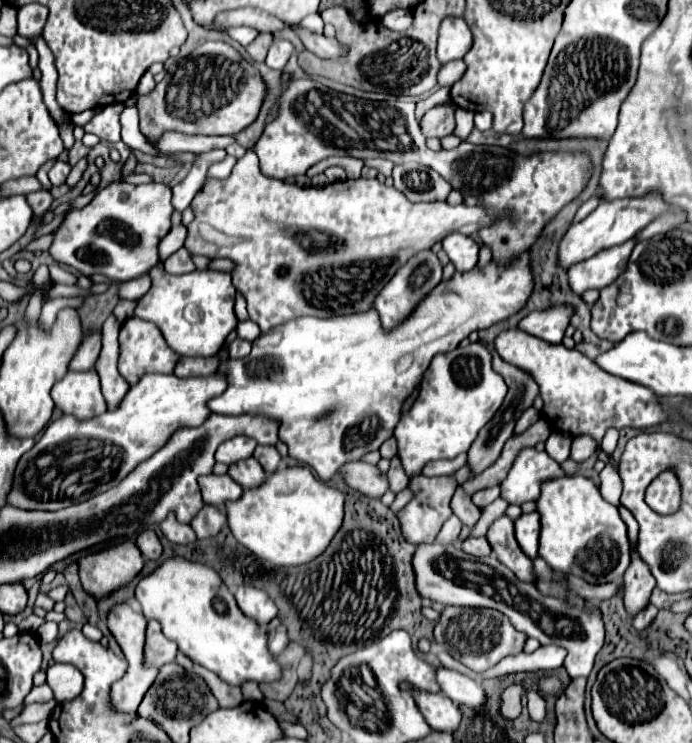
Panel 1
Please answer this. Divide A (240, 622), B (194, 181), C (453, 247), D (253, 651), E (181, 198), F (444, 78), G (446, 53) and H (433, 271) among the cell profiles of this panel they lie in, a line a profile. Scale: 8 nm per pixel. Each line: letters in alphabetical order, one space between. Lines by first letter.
A D
B E
C
F
G
H

